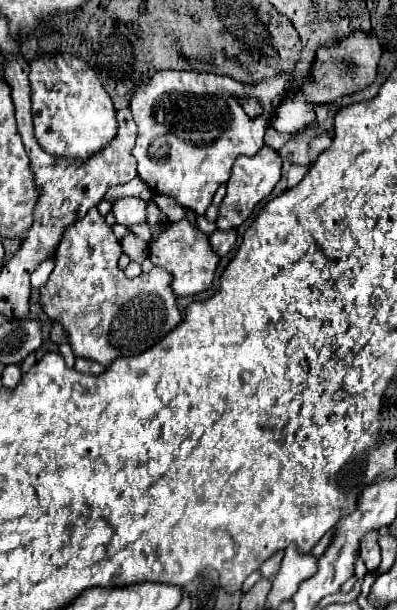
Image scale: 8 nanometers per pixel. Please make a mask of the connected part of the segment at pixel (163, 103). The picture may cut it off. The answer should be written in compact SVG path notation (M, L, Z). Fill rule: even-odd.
M157 71L147 85L141 85L131 95L131 111L137 121L137 141L133 147L133 155L137 157L137 173L139 177L155 191L163 195L171 195L183 207L193 213L205 213L213 201L213 195L221 183L227 183L231 177L233 161L239 155L253 155L265 143L263 135L269 125L271 99L279 99L287 91L289 73L277 73L271 79L263 79L255 85L245 85L233 81L229 77L221 77L215 73L195 73L195 71ZM239 97L257 97L263 103L263 115L257 119L247 117L239 105Z

